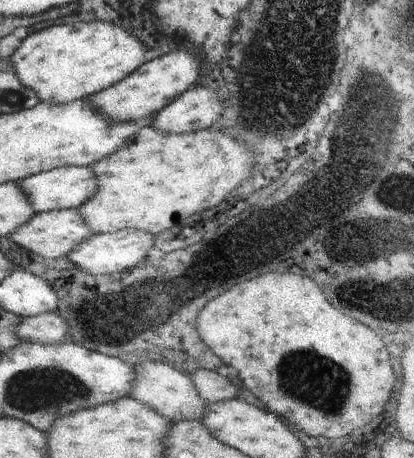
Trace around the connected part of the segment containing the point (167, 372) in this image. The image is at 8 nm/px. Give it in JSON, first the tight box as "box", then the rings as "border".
{"box":[130,362,206,423],"border":[[[159,362],[136,364],[133,368],[134,383],[130,392],[131,398],[146,404],[171,423],[180,420],[201,420],[206,401],[199,396],[197,387],[191,382],[189,375],[175,370],[171,365]]]}

